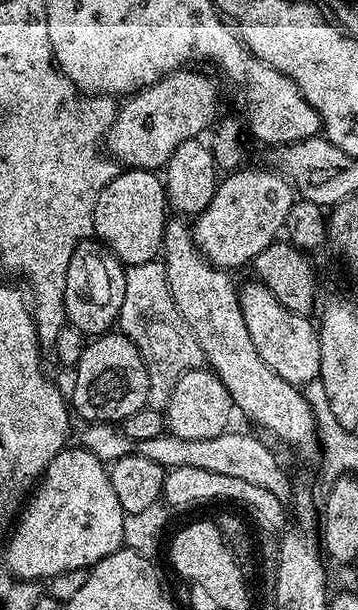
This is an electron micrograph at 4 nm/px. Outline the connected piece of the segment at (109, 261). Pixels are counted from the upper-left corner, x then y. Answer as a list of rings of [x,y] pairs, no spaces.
[[[90,237],[75,245],[67,265],[67,281],[63,285],[63,305],[68,326],[79,329],[86,337],[106,334],[118,322],[125,300],[125,269],[110,247]]]

